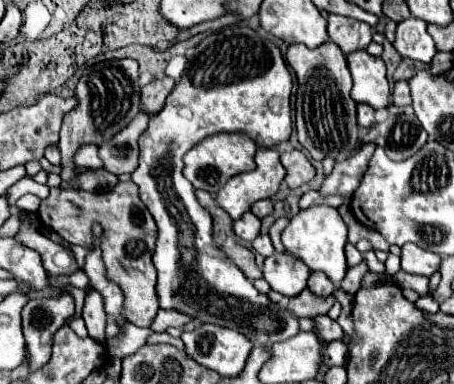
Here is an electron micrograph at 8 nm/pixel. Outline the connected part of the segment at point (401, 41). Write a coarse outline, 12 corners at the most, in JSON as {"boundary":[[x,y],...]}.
{"boundary":[[414,17],[396,27],[394,49],[430,65],[436,55],[426,21]]}

